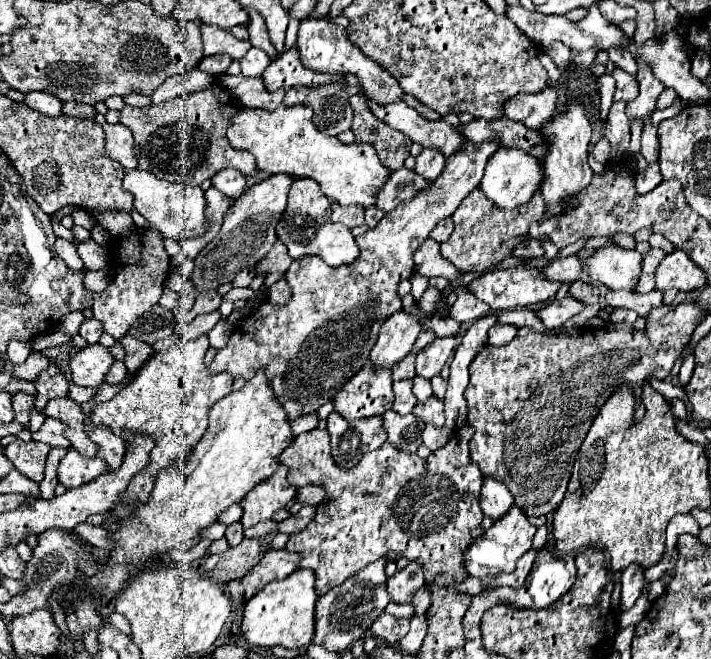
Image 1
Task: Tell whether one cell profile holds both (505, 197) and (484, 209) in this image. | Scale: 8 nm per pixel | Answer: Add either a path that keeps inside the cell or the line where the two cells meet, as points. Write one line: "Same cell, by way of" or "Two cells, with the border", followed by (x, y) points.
Two cells, with the border (479, 187), (486, 195), (486, 198), (495, 202), (496, 206), (504, 210), (513, 210), (518, 206), (527, 205), (535, 197), (536, 190), (540, 189)

